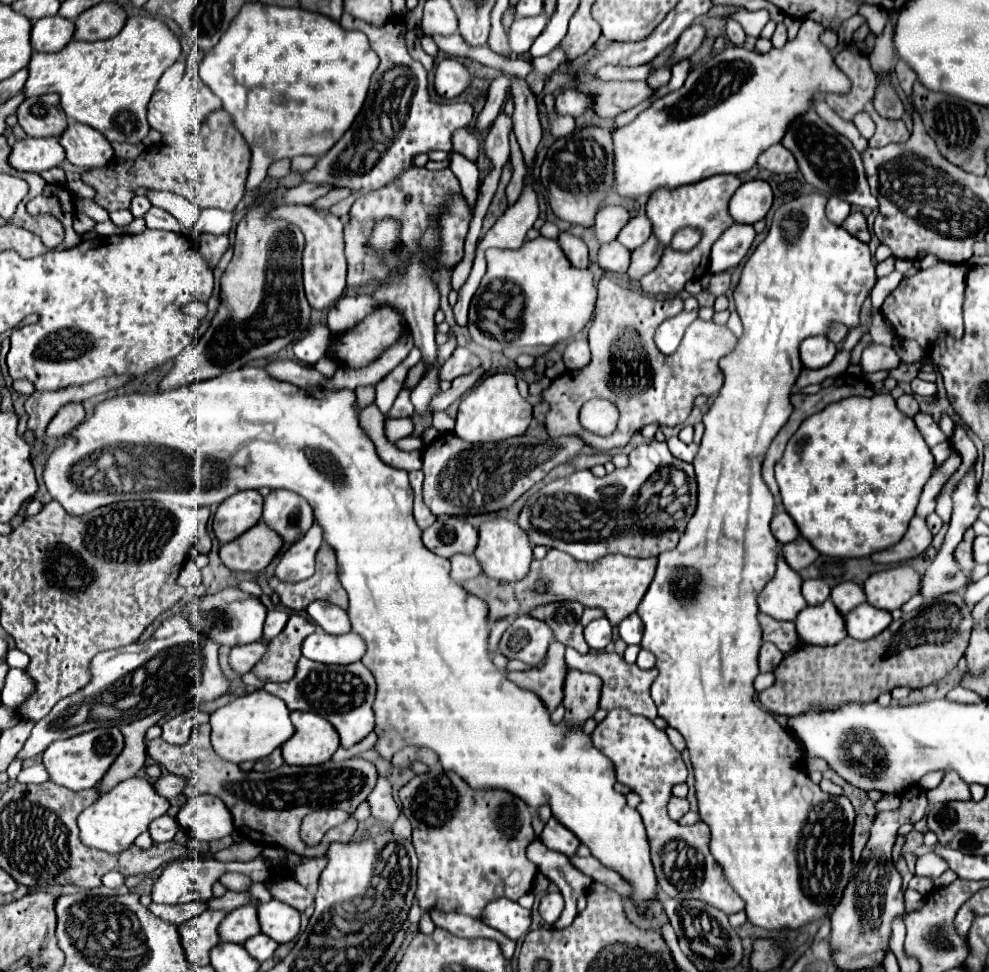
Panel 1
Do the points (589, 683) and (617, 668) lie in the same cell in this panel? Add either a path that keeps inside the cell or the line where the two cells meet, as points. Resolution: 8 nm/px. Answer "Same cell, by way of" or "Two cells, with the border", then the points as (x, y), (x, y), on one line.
Two cells, with the border (569, 667), (573, 669), (577, 668), (582, 672), (594, 673), (600, 676), (600, 678), (602, 679), (602, 687), (599, 707)

